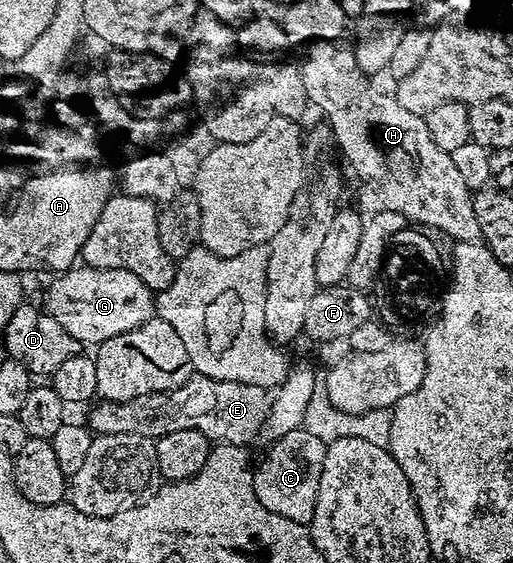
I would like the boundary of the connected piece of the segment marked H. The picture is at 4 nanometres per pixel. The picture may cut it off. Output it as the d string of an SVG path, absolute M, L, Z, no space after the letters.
M314 42L307 47L304 59L298 62L302 84L306 88L306 96L313 107L324 113L323 121L332 129L332 136L338 150L344 153L352 170L372 189L379 205L386 210L402 212L402 216L412 224L421 227L433 226L452 237L453 243L478 242L480 229L474 217L472 207L473 191L466 188L462 175L454 168L451 154L442 152L434 140L430 140L430 132L426 132L426 124L421 115L402 108L391 93L383 94L375 86L373 79L358 68L358 62L351 49L343 50L336 42Z

